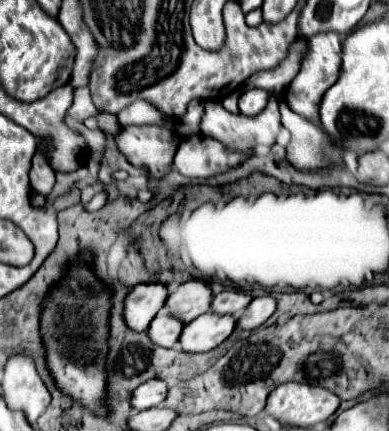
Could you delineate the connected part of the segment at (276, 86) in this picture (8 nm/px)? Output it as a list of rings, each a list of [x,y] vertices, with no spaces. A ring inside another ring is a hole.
[[[300,39],[296,41],[286,59],[272,71],[260,71],[260,75],[252,75],[252,79],[248,79],[244,83],[244,91],[248,89],[264,89],[264,91],[276,91],[278,95],[282,95],[288,87],[288,83],[296,77],[296,73],[300,71],[300,59],[304,57],[304,51],[308,49],[306,41]]]

